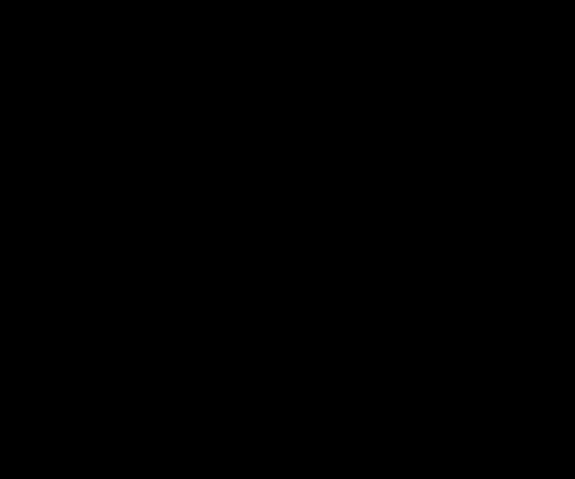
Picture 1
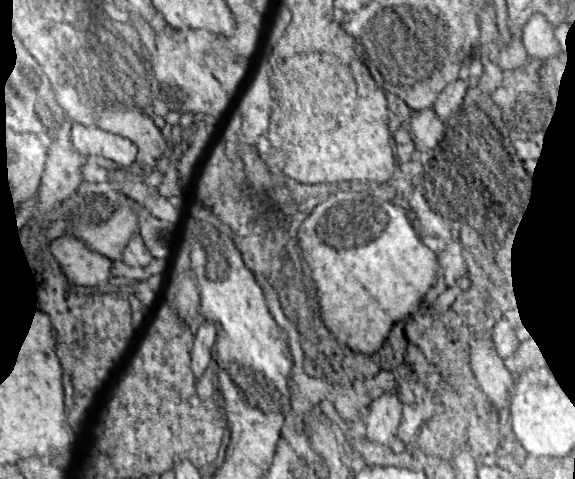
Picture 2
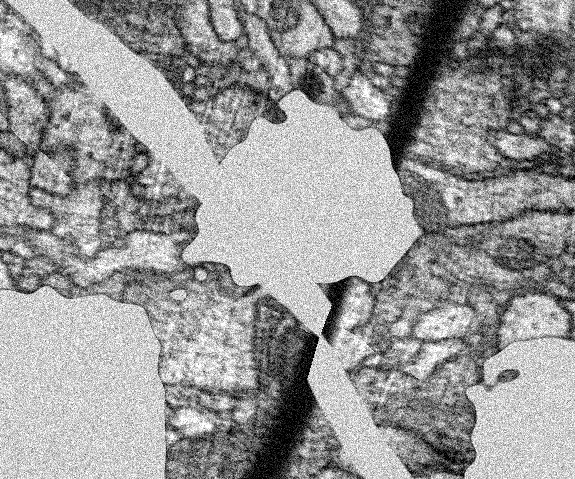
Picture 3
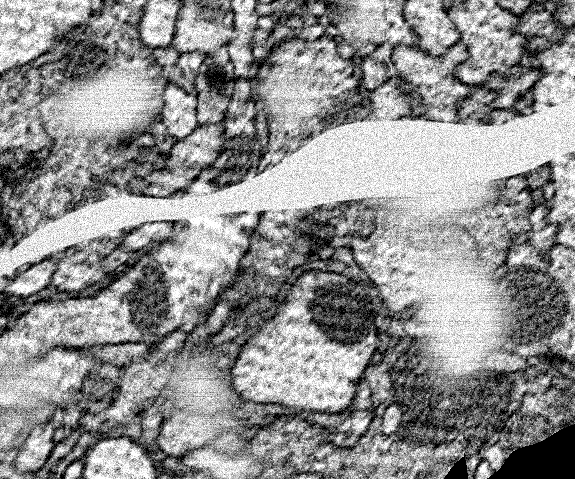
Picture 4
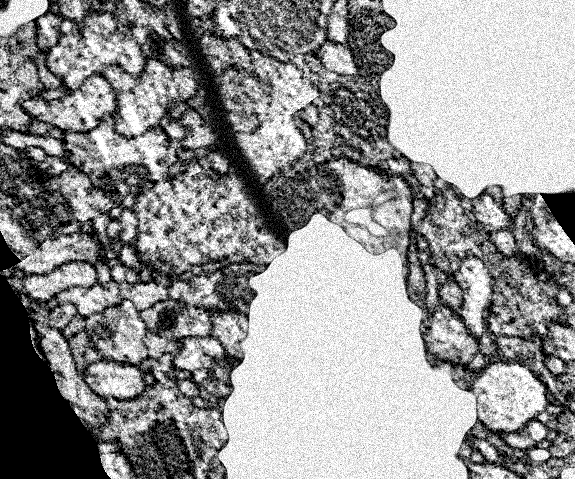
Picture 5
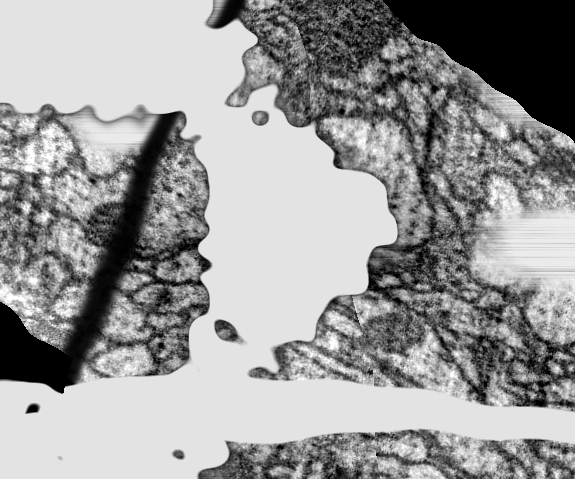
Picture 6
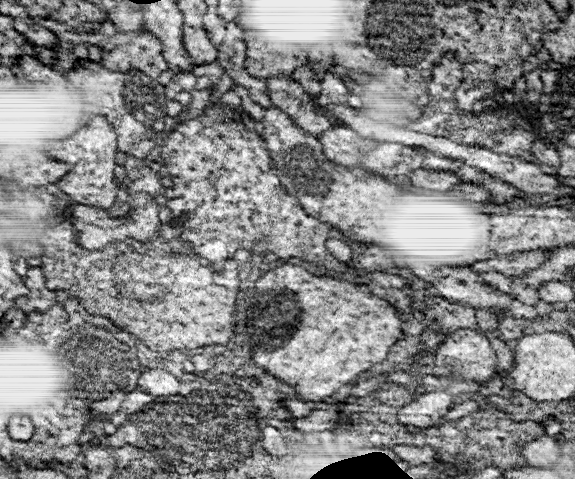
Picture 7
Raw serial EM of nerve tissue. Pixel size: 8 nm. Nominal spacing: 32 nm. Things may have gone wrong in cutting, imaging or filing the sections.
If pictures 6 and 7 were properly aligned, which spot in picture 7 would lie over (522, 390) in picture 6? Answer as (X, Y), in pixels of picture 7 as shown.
(568, 282)

